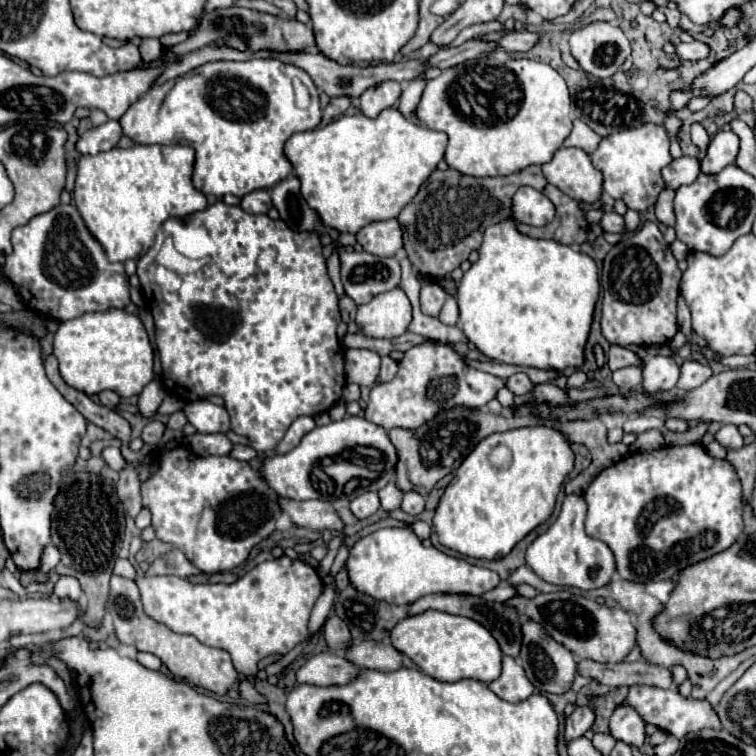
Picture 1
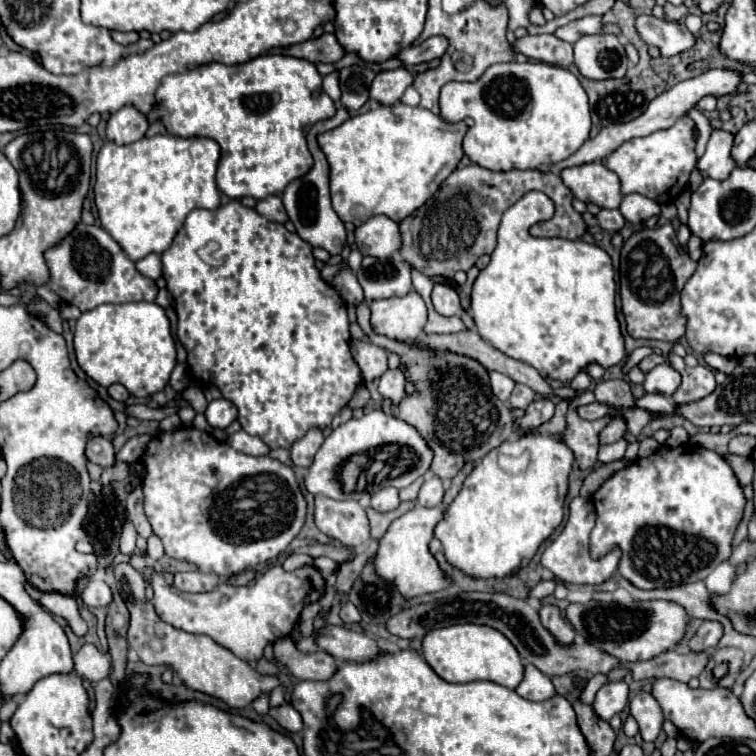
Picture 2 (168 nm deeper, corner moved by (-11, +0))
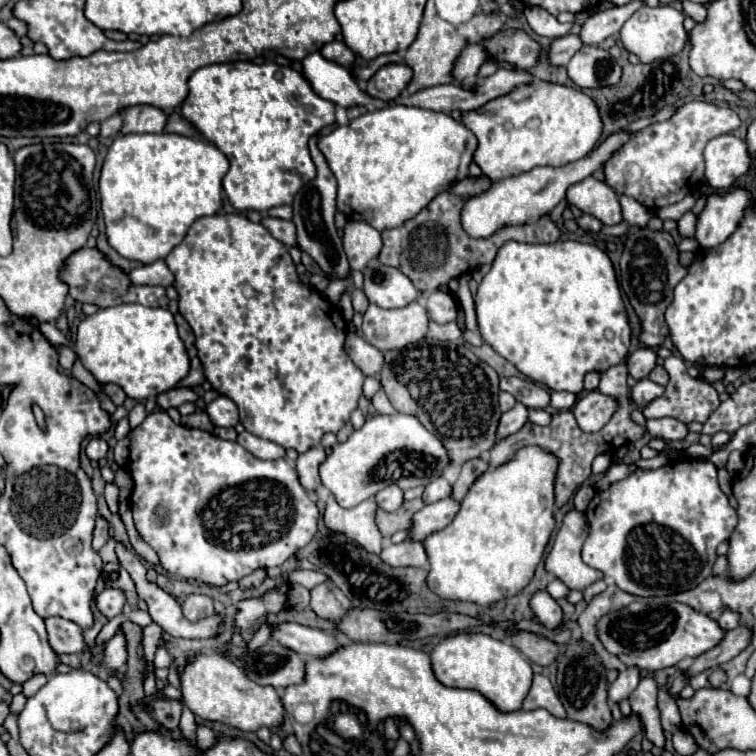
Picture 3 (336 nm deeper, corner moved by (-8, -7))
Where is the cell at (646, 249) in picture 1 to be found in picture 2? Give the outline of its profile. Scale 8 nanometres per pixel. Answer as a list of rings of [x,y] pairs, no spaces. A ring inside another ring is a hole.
[[[667,223],[655,229],[635,231],[621,249],[619,289],[627,331],[635,339],[659,339],[675,343],[685,335],[685,317],[681,315],[679,293],[695,271],[695,261],[679,247],[675,229]]]

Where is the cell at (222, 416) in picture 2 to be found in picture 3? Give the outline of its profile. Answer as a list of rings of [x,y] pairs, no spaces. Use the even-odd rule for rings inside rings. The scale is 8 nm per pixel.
[[[218,396],[208,408],[206,408],[206,414],[210,416],[210,422],[214,426],[220,426],[220,428],[232,428],[238,424],[238,408],[236,404],[226,398],[226,396]]]

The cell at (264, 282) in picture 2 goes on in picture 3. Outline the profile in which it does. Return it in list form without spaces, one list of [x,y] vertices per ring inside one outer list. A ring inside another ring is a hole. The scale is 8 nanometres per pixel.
[[[216,214],[216,216],[202,216],[198,218],[188,234],[184,236],[184,240],[166,256],[166,266],[170,268],[170,272],[174,274],[174,288],[180,294],[178,300],[178,310],[180,314],[186,318],[186,322],[190,324],[194,336],[196,336],[196,350],[198,350],[198,358],[204,366],[204,376],[206,380],[212,384],[212,388],[230,398],[240,412],[240,424],[252,432],[254,436],[266,438],[282,448],[294,448],[296,452],[306,452],[312,446],[320,446],[320,440],[326,432],[338,432],[348,420],[350,420],[350,412],[358,406],[358,400],[362,396],[362,384],[364,384],[364,374],[360,372],[360,368],[356,368],[356,364],[352,364],[352,360],[348,358],[348,354],[344,352],[344,338],[346,338],[346,322],[340,316],[338,308],[336,308],[336,326],[332,322],[332,306],[330,302],[326,302],[326,298],[304,286],[298,278],[296,272],[296,264],[288,252],[288,248],[276,240],[262,224],[250,222],[246,216],[242,214]]]

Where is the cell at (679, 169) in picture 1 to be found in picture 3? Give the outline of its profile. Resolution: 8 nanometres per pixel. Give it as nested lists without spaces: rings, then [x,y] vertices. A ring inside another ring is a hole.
[[[732,134],[712,138],[704,150],[704,160],[706,182],[718,190],[728,190],[742,174],[748,172],[752,162],[744,140]]]

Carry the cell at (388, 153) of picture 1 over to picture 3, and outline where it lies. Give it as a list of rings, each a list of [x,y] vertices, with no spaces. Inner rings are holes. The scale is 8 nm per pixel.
[[[390,104],[382,110],[366,112],[350,120],[346,126],[338,126],[334,132],[318,140],[318,148],[338,180],[338,210],[348,220],[368,222],[382,232],[386,228],[402,226],[406,220],[416,216],[436,194],[448,190],[454,180],[468,176],[468,166],[476,150],[476,136],[444,112]]]

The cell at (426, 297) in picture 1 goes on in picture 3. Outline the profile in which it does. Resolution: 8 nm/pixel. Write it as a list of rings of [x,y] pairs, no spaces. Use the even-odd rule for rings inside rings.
[[[436,290],[428,296],[426,300],[426,308],[430,312],[430,318],[438,324],[448,324],[452,320],[456,320],[456,312],[458,312],[458,304],[454,300],[454,296],[446,290]]]

